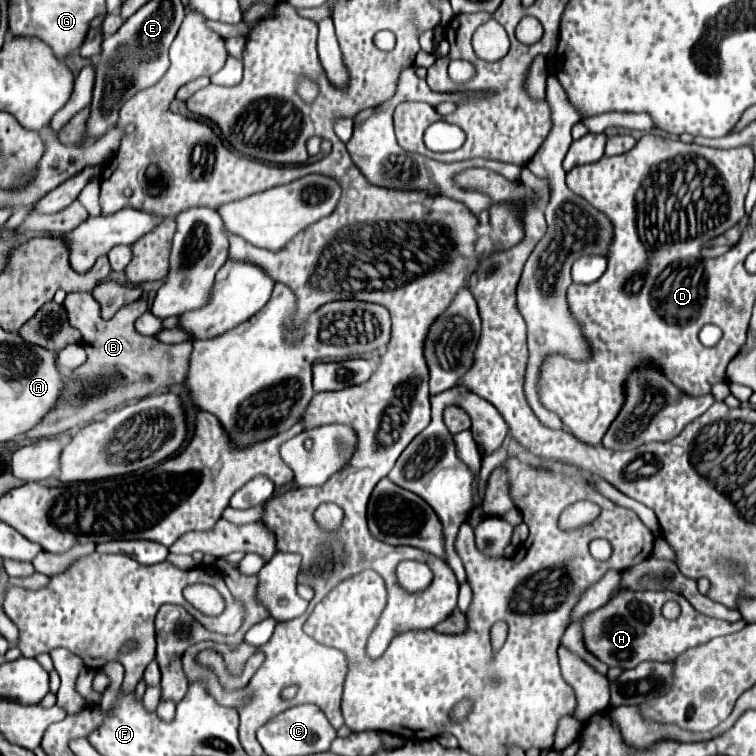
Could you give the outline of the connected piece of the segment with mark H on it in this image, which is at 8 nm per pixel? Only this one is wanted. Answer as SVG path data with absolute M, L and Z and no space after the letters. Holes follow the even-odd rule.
M623 589L617 593L607 605L589 611L581 621L583 643L589 653L593 653L607 667L633 669L641 661L673 661L681 653L691 647L699 647L711 641L717 635L737 633L745 627L745 621L727 623L721 619L713 619L697 613L691 603L685 601L683 595L675 591L631 591ZM675 599L681 605L681 615L675 621L667 621L661 615L661 607L665 601Z

